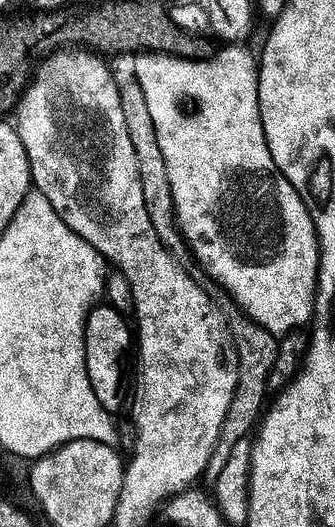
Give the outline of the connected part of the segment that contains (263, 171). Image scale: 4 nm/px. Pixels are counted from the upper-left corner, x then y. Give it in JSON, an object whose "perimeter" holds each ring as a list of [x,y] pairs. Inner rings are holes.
{"perimeter":[[[231,45],[226,49],[220,50],[218,54],[206,61],[196,61],[194,59],[175,59],[172,55],[152,55],[150,53],[143,53],[134,60],[135,71],[134,76],[139,80],[145,97],[149,101],[149,113],[153,113],[153,125],[157,125],[157,137],[161,141],[161,153],[165,153],[165,166],[169,169],[169,185],[173,185],[173,201],[175,202],[175,212],[177,213],[177,221],[179,228],[183,230],[183,239],[190,247],[194,262],[199,262],[205,270],[208,271],[210,278],[216,283],[220,283],[228,293],[231,294],[232,299],[235,300],[238,310],[242,311],[248,319],[252,319],[254,323],[259,323],[266,331],[270,331],[276,337],[284,337],[299,328],[306,328],[312,322],[315,314],[315,296],[319,290],[319,235],[315,231],[315,226],[311,220],[309,209],[301,201],[301,197],[297,193],[297,189],[293,189],[293,185],[289,185],[289,181],[281,173],[281,169],[277,169],[277,165],[273,161],[273,153],[269,153],[269,145],[265,137],[265,129],[261,121],[261,109],[259,108],[259,63],[246,51],[246,46]]]}

